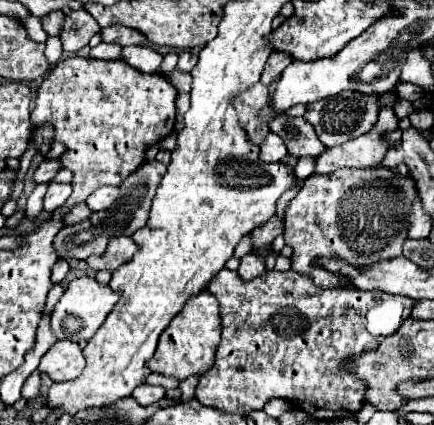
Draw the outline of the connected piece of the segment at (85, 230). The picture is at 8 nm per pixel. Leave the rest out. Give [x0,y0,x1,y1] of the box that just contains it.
[54,160,166,260]

